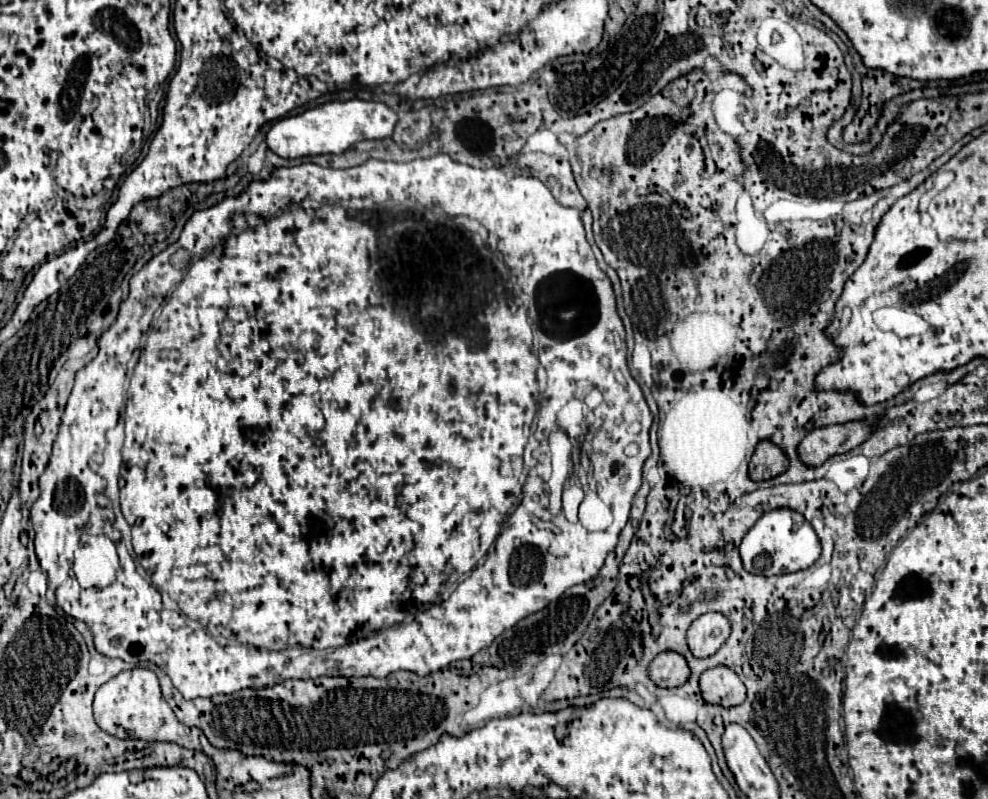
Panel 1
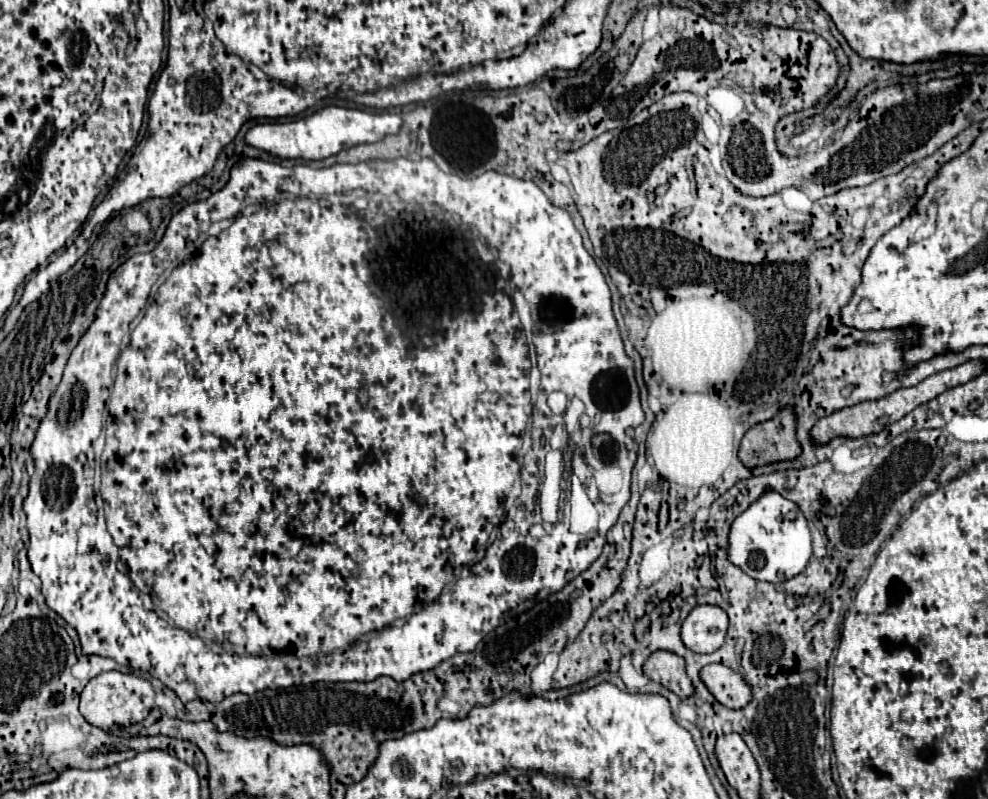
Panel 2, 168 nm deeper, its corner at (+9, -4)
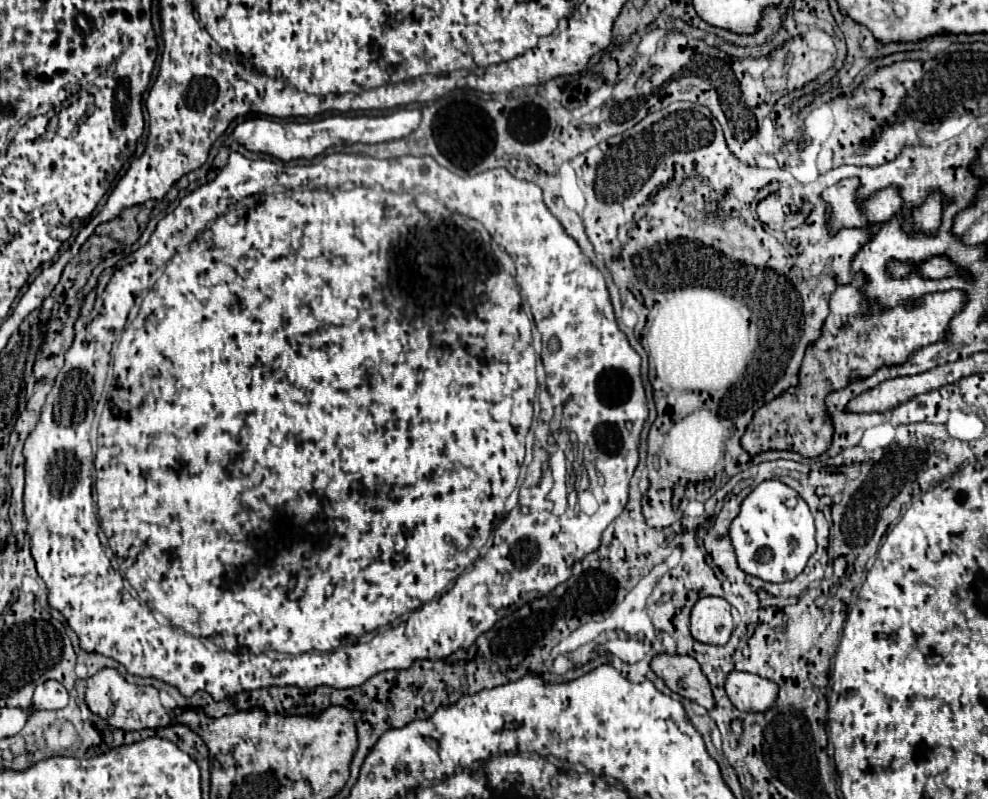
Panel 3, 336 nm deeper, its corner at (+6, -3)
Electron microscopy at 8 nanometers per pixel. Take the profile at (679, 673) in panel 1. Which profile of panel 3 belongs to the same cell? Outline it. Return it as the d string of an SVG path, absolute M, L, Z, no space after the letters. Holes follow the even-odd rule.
M659 654L651 662L651 670L663 678L663 682L683 698L697 702L699 706L711 710L715 708L715 698L709 686L707 676L701 672L701 666L691 656L671 656Z

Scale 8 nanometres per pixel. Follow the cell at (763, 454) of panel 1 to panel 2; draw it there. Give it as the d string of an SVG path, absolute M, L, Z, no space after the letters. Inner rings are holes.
M784 409L774 419L754 425L740 443L740 461L748 467L762 467L778 461L792 461L800 455L796 441L796 417Z

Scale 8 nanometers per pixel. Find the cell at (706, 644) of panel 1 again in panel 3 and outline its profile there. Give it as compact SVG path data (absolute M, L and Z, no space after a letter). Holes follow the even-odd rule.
M719 596L701 598L691 610L691 634L703 644L727 644L733 632L731 604Z

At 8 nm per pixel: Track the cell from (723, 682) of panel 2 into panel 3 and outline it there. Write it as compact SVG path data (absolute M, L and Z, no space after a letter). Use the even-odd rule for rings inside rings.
M731 672L725 682L729 700L743 712L767 712L779 694L779 686L749 672Z

